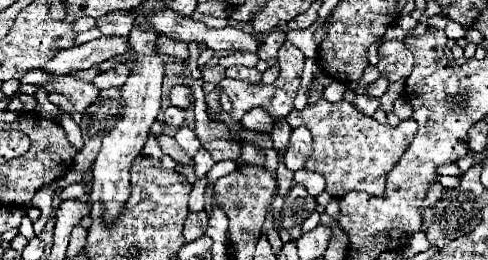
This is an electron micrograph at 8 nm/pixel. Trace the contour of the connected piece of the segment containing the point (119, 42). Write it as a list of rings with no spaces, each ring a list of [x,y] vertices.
[[[101,36],[99,40],[57,52],[57,56],[49,60],[43,70],[55,76],[71,76],[73,70],[93,68],[99,62],[125,52],[129,52],[127,36]]]

